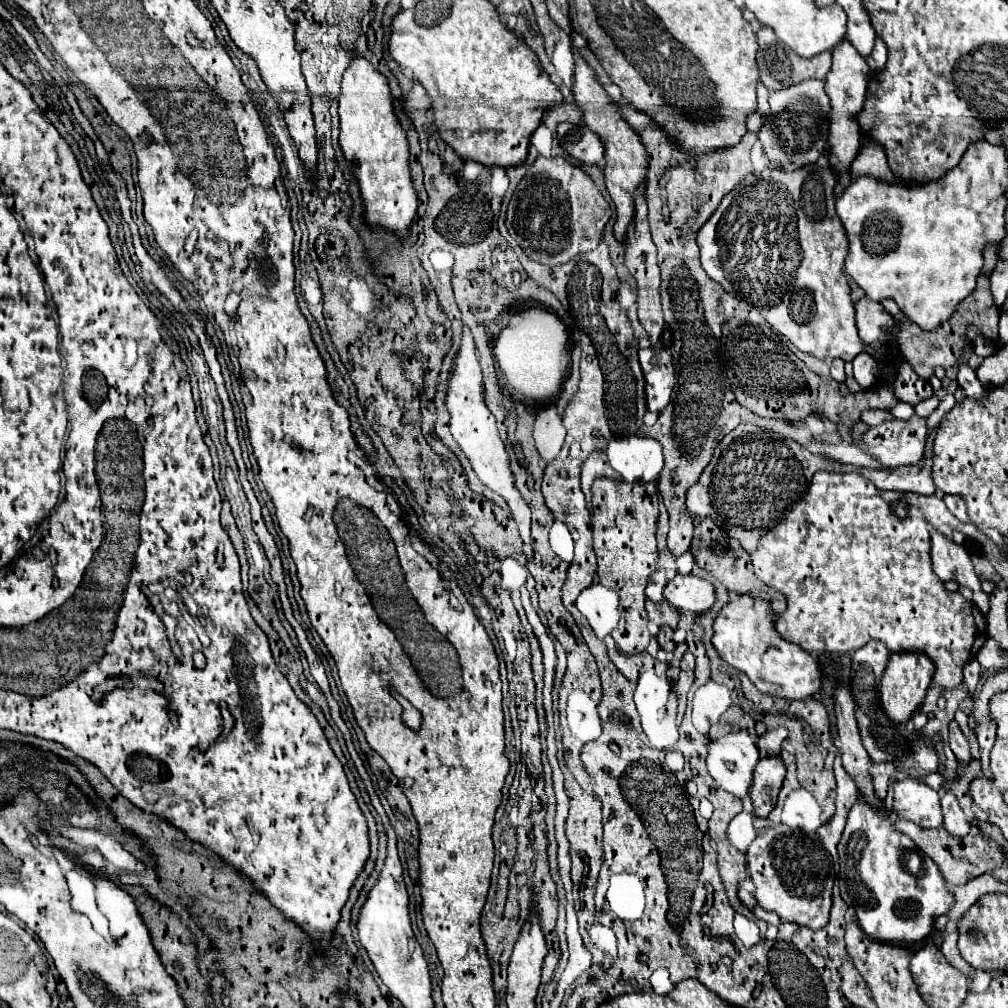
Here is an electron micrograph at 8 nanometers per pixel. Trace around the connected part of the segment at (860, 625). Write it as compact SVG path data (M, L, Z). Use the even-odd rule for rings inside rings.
M817 472L811 480L809 490L803 494L803 498L797 504L793 504L793 508L785 514L785 518L777 526L769 528L769 532L759 538L757 550L751 554L751 558L753 558L757 578L763 580L765 584L769 584L771 588L779 590L787 598L787 612L779 614L775 620L777 632L781 636L785 636L785 640L799 644L805 650L821 650L821 652L855 652L857 648L865 646L871 640L883 642L889 648L889 652L907 652L907 650L925 652L935 662L935 668L937 668L935 676L933 676L933 686L941 686L945 690L951 690L963 682L963 666L969 660L973 660L975 654L979 652L979 648L985 644L987 622L985 622L985 616L979 612L979 608L973 602L965 600L959 592L947 592L945 590L943 582L937 578L937 574L931 568L929 548L931 548L931 536L929 536L927 522L921 516L919 518L907 516L905 520L897 520L897 516L893 516L891 504L881 498L881 494L873 482L865 480L857 472L847 472L847 474Z

